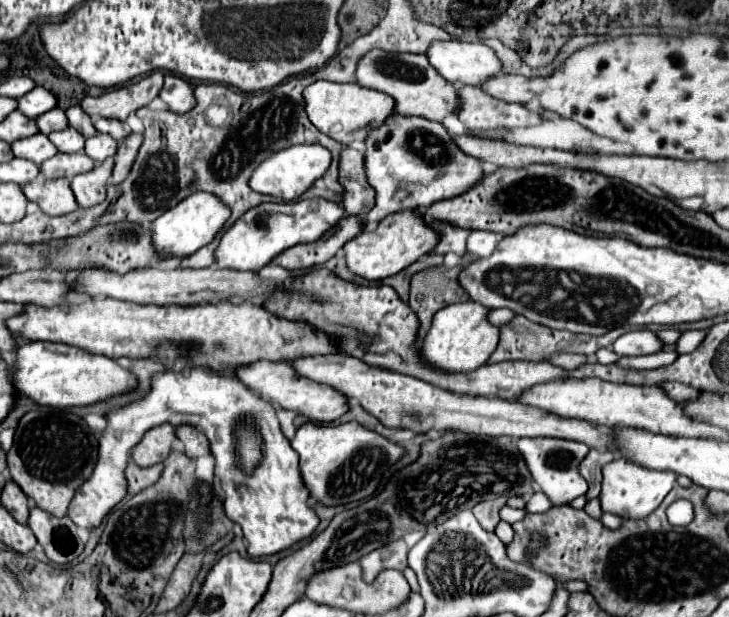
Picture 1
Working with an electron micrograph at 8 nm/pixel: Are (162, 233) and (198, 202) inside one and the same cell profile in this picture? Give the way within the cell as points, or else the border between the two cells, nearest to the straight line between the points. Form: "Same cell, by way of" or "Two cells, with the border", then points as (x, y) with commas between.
Same cell, by way of (178, 224), (191, 207)

